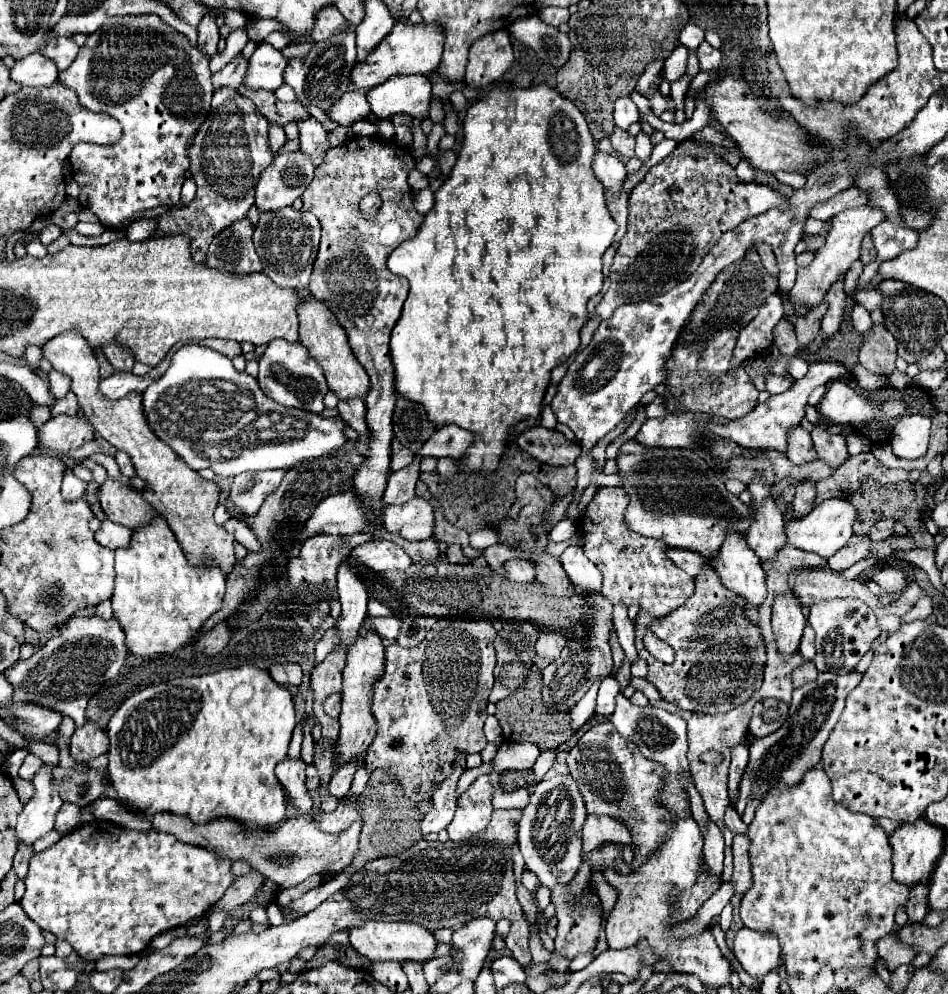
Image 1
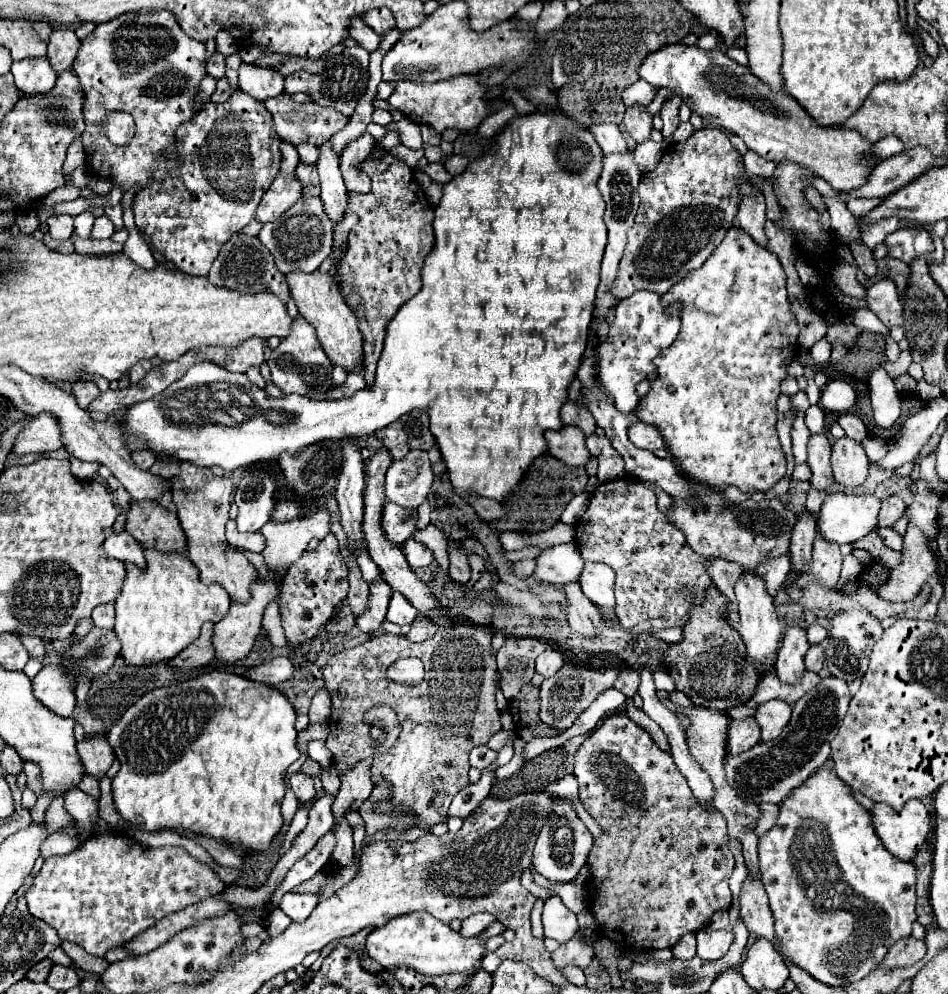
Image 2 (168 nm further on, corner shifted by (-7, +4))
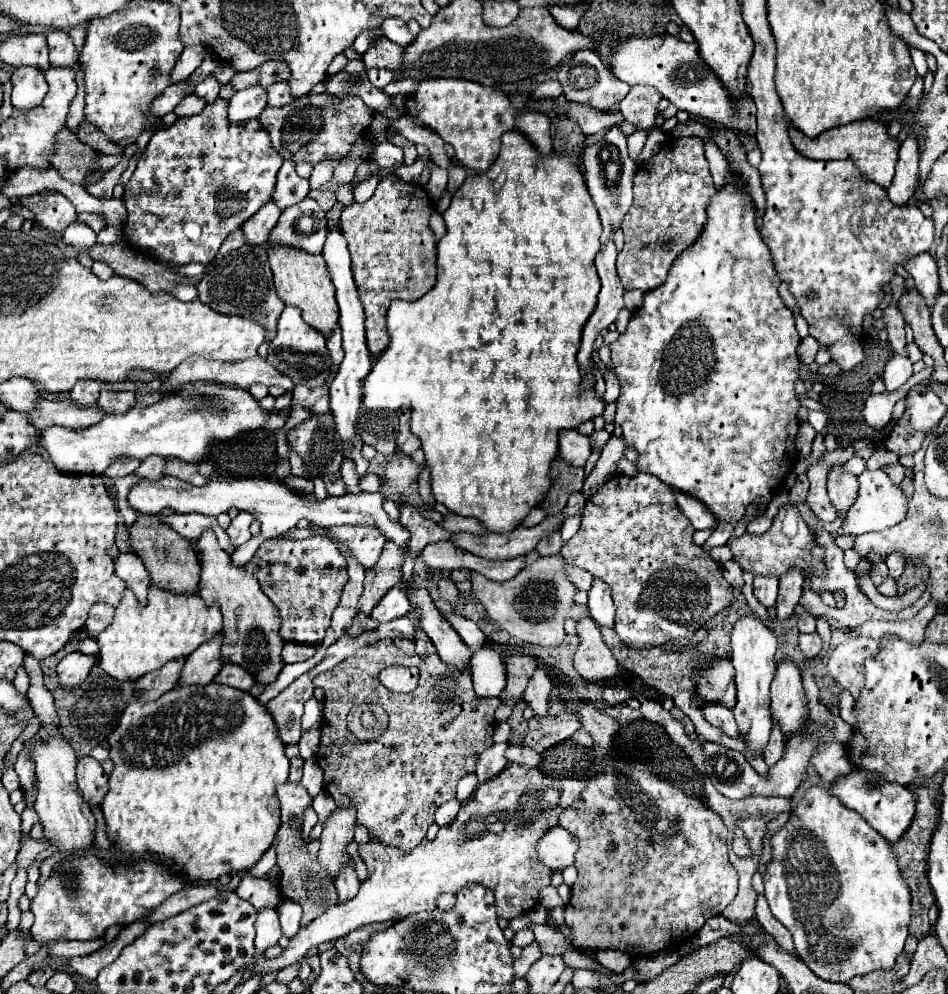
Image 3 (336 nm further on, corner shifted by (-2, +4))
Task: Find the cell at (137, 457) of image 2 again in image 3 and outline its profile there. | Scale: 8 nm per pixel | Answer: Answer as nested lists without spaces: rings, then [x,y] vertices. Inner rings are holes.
[[[146,457],[142,461],[142,467],[138,467],[138,477],[144,477],[144,479],[160,479],[164,477],[164,465],[166,465],[166,459],[162,457]]]

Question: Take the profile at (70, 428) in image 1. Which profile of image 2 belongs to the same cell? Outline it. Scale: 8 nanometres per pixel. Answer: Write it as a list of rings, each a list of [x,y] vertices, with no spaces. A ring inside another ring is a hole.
[[[39,413],[31,425],[27,425],[15,439],[13,453],[47,453],[63,447],[59,419],[51,413]]]

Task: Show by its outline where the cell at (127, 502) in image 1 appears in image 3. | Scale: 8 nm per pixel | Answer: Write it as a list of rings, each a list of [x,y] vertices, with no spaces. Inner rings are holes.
[[[140,515],[138,521],[130,527],[130,541],[134,553],[146,565],[156,587],[172,591],[176,595],[194,595],[198,591],[200,563],[196,559],[196,553],[192,551],[188,539],[172,531],[168,525],[160,523],[156,515]]]

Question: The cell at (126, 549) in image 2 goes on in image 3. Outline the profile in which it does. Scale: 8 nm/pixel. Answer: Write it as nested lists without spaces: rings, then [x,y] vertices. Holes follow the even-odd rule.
[[[120,553],[118,559],[114,561],[116,565],[116,573],[122,581],[126,581],[126,587],[134,591],[136,599],[140,601],[140,605],[148,603],[148,589],[150,589],[150,575],[144,567],[144,563],[140,561],[140,557],[136,553]]]

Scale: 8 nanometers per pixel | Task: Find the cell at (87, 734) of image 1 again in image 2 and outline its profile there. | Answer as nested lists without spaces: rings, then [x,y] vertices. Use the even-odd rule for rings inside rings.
[[[99,735],[85,737],[81,743],[77,743],[77,753],[85,765],[85,771],[95,779],[101,779],[115,759],[113,747],[107,743],[105,737]]]

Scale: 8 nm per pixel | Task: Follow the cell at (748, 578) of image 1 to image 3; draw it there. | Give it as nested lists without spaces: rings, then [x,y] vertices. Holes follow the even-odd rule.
[[[746,615],[742,617],[732,631],[732,665],[736,669],[736,689],[738,689],[738,701],[732,709],[740,739],[746,743],[746,749],[752,755],[762,755],[772,729],[770,719],[770,683],[776,675],[776,635],[772,629],[768,629],[758,617]]]

